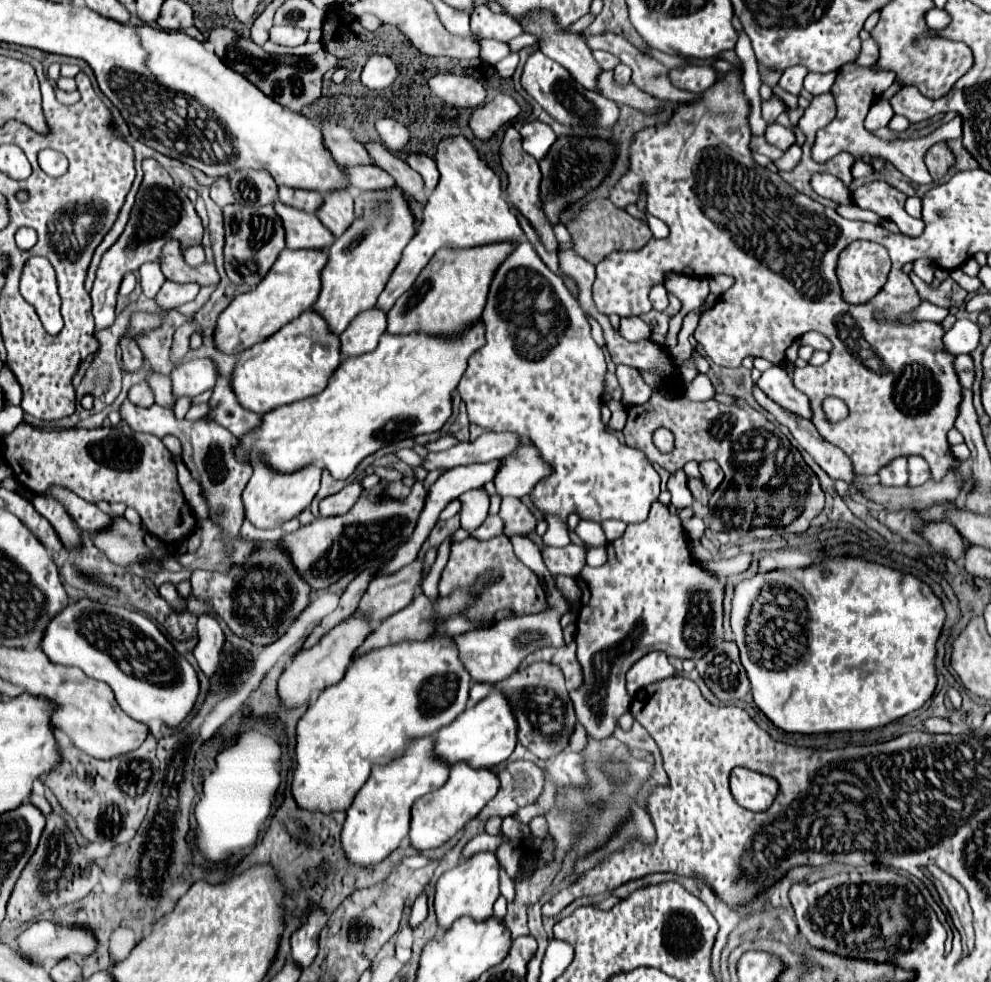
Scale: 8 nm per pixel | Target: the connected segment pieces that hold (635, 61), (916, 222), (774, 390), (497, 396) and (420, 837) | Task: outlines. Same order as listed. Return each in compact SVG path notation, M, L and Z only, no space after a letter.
M604 33L604 35L594 35L588 39L590 49L602 49L612 55L616 55L624 65L632 69L632 83L636 83L638 88L659 98L669 100L672 103L682 103L696 99L696 93L682 91L676 88L668 79L668 69L658 63L656 59L650 59L642 55L636 47L632 47L622 35L614 33Z
M872 181L868 185L858 187L852 193L852 201L862 209L870 209L880 217L892 219L898 225L900 233L918 235L924 229L924 223L920 219L914 219L906 213L904 209L906 195L890 187L886 181Z
M772 367L768 371L762 373L762 377L756 383L772 401L776 401L778 405L810 419L810 403L808 397L804 393L800 393L794 385L792 379L786 375L786 371L782 367Z
M528 239L518 241L514 251L496 269L482 323L486 329L486 343L470 355L464 377L458 383L458 393L466 403L470 423L496 433L508 431L528 437L540 451L540 457L550 465L552 473L538 481L530 493L534 507L542 511L548 523L548 529L542 535L544 545L564 547L570 543L566 521L572 513L594 523L606 519L618 519L624 523L644 521L650 505L660 495L660 477L640 449L622 445L618 437L602 425L600 407L606 375L604 353L592 339L590 323L576 297L566 283L544 265Z
M462 763L450 767L448 781L440 789L420 797L414 803L410 821L410 847L418 851L428 851L444 845L458 831L462 831L462 827L470 819L474 819L482 811L482 807L496 795L496 791L498 791L498 777L490 773L490 769L474 771Z

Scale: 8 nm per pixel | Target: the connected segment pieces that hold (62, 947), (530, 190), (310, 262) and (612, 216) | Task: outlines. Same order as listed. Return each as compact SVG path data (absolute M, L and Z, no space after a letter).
M36 921L28 931L24 931L18 937L18 947L22 953L26 953L34 961L44 961L48 957L52 959L64 959L64 957L84 957L90 955L96 947L96 941L90 931L80 927L58 927L50 921Z
M508 127L506 133L504 133L504 139L502 139L502 145L500 145L500 161L502 161L502 169L506 171L508 175L508 189L506 189L506 195L508 195L508 201L512 203L512 207L522 213L530 225L536 229L536 233L540 235L540 243L546 247L546 251L558 251L558 241L554 237L554 231L552 231L552 225L544 213L544 207L542 207L542 199L540 199L540 183L542 183L542 173L540 173L540 167L538 167L538 161L534 161L534 157L530 157L524 149L522 149L522 137L518 133L518 129L514 127Z
M284 249L284 253L272 265L270 273L254 289L236 295L232 303L220 313L214 329L216 349L226 355L232 355L242 349L250 349L252 345L266 341L274 331L278 331L280 327L296 319L300 313L310 309L310 305L318 297L318 289L320 289L318 273L326 263L326 253L328 249L324 251Z
M606 197L594 199L588 205L584 205L570 219L570 223L566 225L566 229L572 235L572 243L574 243L576 253L580 253L580 257L584 257L586 261L590 261L592 265L598 265L614 249L620 249L622 251L622 247L634 247L634 245L638 247L638 245L644 245L644 241L648 237L652 237L652 231L650 231L648 223L644 223L640 219L634 219L626 209L616 207Z

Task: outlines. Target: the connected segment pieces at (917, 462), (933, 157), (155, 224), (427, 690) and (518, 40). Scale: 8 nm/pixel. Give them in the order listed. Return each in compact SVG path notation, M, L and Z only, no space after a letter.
M910 457L908 459L908 473L910 473L910 481L908 481L908 485L922 485L922 483L926 483L928 479L930 479L930 467L928 467L928 463L926 463L926 459L924 457Z
M940 141L936 145L932 145L926 155L924 155L924 163L932 175L932 179L938 183L948 171L950 167L956 165L956 155L954 151L948 147L946 141Z
M144 159L144 181L140 185L140 191L136 195L136 205L132 209L130 221L120 235L120 239L104 253L100 261L100 281L94 283L90 295L92 295L92 315L96 319L96 331L102 331L114 323L114 307L116 307L116 293L120 287L120 281L126 273L140 269L146 261L158 261L160 263L160 249L162 241L166 237L178 237L182 241L182 249L188 245L202 241L202 221L200 215L194 209L194 203L184 195L182 187L174 183L170 173L162 169L162 165L156 159Z
M452 637L404 641L356 657L348 665L342 681L324 689L296 725L296 769L292 775L292 797L296 805L304 811L324 815L346 811L372 767L400 759L410 741L432 737L440 727L450 725L466 709L468 689L470 675L458 661Z
M523 33L522 35L512 39L508 44L510 45L512 51L518 52L520 49L526 46L536 45L537 43L537 37L528 33Z

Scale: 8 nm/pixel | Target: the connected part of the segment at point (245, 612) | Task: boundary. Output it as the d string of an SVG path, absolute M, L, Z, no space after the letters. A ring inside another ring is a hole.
M254 541L254 553L248 561L232 565L228 573L192 571L192 595L198 601L208 603L234 635L244 637L254 645L268 645L280 639L310 603L310 585L302 575L290 579L288 575L292 575L292 571L286 573L286 565L290 563L286 561L280 543ZM288 581L296 581L296 585L290 585Z

